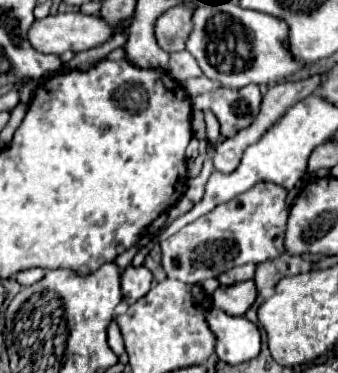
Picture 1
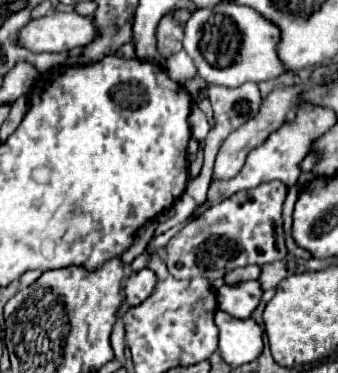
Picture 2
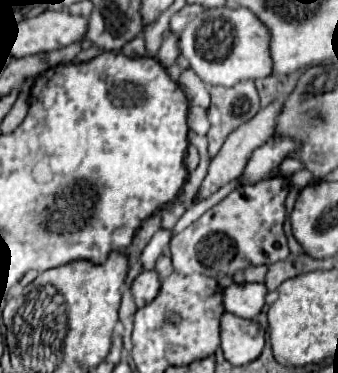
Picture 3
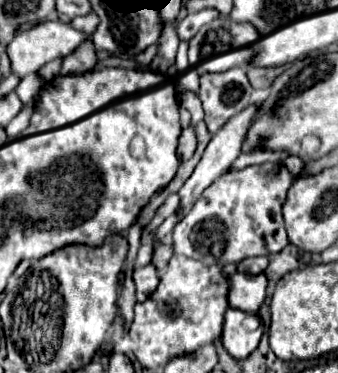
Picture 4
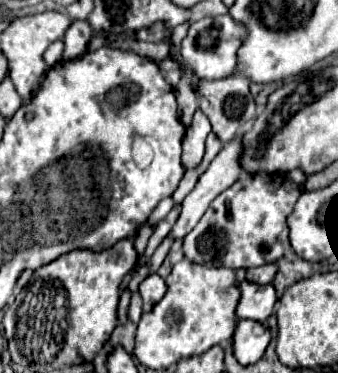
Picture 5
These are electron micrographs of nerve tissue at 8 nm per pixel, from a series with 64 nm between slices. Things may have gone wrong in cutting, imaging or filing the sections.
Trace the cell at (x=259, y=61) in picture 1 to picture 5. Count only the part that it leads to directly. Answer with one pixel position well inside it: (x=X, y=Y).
(x=212, y=46)

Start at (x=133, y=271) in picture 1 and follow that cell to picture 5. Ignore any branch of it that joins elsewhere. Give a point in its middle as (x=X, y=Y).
(x=154, y=288)

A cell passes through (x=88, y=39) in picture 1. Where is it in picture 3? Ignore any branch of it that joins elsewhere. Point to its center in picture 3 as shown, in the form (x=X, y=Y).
(x=50, y=31)

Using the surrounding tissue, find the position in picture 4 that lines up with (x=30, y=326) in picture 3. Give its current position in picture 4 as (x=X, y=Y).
(x=27, y=319)

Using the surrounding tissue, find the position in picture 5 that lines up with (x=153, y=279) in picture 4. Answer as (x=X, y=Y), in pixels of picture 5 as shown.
(x=157, y=288)

